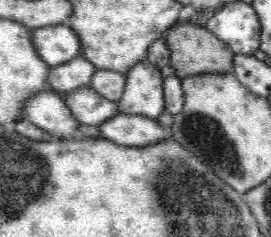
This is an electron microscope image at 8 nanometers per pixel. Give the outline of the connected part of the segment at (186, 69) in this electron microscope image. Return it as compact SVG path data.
M178 21L163 37L169 48L169 65L178 79L187 79L196 75L226 75L234 68L235 52L225 42L222 42L206 27L188 21Z

